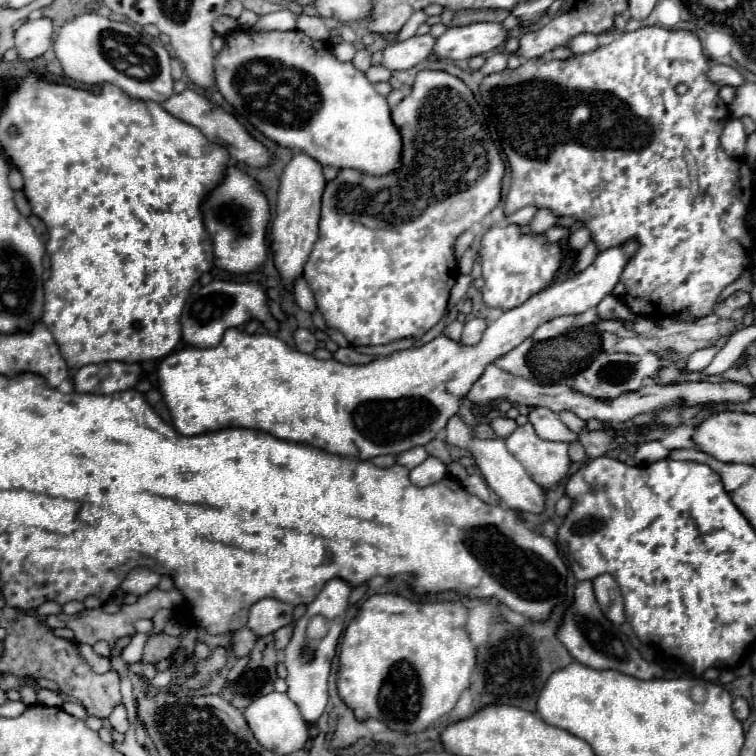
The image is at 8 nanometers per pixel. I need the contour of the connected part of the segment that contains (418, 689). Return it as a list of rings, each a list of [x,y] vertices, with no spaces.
[[[372,595],[370,599],[366,599],[360,607],[356,617],[350,621],[350,625],[346,627],[342,645],[340,645],[340,669],[338,669],[338,691],[340,697],[346,701],[348,707],[354,709],[358,719],[382,719],[388,723],[390,729],[398,729],[398,731],[414,731],[414,729],[426,729],[430,723],[434,723],[436,719],[440,719],[442,715],[450,713],[460,697],[460,693],[464,689],[468,689],[470,685],[470,677],[476,665],[476,649],[468,637],[466,631],[466,619],[468,619],[468,609],[460,603],[460,601],[410,601],[406,597],[400,595]]]

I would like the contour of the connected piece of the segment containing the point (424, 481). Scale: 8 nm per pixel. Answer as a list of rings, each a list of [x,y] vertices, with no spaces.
[[[428,457],[424,463],[420,463],[414,469],[410,469],[410,481],[416,487],[432,485],[432,483],[444,479],[444,477],[446,477],[446,465],[436,457]]]

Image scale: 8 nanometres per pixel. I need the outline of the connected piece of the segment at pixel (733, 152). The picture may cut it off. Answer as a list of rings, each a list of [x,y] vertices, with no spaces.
[[[730,119],[720,135],[722,147],[730,157],[742,157],[744,155],[744,147],[746,147],[746,131],[740,123],[740,119]]]

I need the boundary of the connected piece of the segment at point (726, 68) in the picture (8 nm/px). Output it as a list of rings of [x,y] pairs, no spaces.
[[[714,63],[708,71],[708,77],[716,83],[716,85],[732,85],[732,87],[740,87],[746,83],[746,79],[742,77],[742,73],[730,65],[718,65]]]

